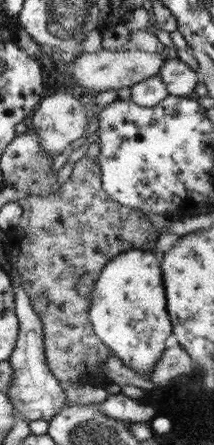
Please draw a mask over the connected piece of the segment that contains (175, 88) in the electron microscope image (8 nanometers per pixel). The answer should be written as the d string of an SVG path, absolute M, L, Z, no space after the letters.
M179 58L166 59L159 72L169 94L188 97L198 84L198 73Z

